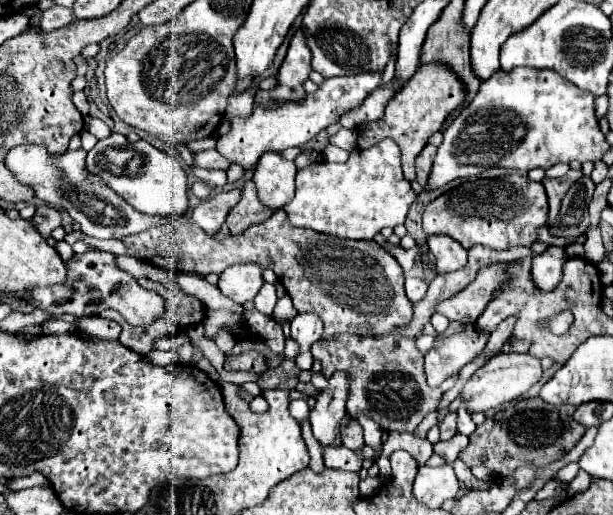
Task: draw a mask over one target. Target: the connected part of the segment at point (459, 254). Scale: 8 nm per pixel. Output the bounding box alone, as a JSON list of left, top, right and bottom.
[428,236,468,274]

